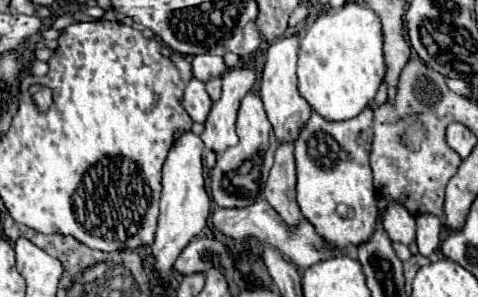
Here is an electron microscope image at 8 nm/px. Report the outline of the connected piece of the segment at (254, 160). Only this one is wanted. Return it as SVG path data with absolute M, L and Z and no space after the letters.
M248 93L242 99L240 111L238 111L238 121L236 121L236 133L240 137L238 145L220 153L214 169L210 171L212 197L218 207L228 207L228 209L246 207L246 205L252 205L258 199L262 199L266 177L274 163L274 151L278 147L278 141L274 141L272 125L264 113L258 93Z

